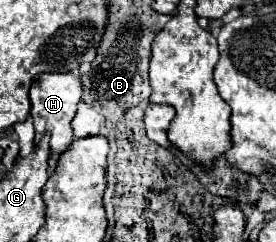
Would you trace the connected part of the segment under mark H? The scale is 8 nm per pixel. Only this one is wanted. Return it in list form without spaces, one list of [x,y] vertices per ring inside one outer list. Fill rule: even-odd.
[[[42,73],[36,77],[36,81],[30,87],[30,103],[32,103],[30,117],[34,119],[34,127],[36,127],[36,141],[48,131],[52,157],[60,157],[60,153],[66,151],[68,145],[72,143],[70,123],[74,119],[80,97],[82,97],[82,81],[72,73]]]

